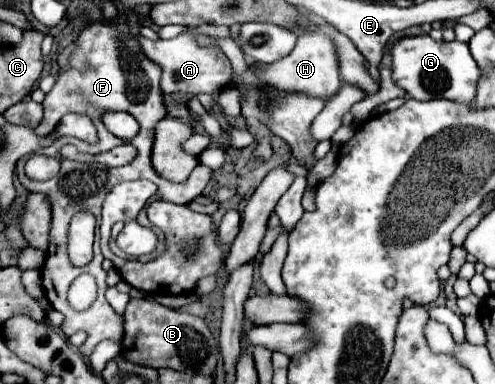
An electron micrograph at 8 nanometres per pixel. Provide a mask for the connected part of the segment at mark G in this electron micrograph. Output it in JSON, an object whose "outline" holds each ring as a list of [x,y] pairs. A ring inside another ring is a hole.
{"outline":[[[405,36],[391,46],[393,58],[393,80],[401,86],[413,100],[433,100],[445,98],[461,104],[469,104],[475,98],[475,88],[479,80],[479,68],[475,66],[469,46],[463,42],[433,40],[431,36]]]}

